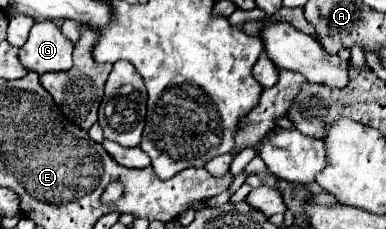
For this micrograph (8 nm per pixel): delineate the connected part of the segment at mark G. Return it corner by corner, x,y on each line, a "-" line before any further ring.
41,21
33,25
27,43
19,51
19,59
29,71
67,71
73,67
73,49
75,43
61,33
61,27
53,21

